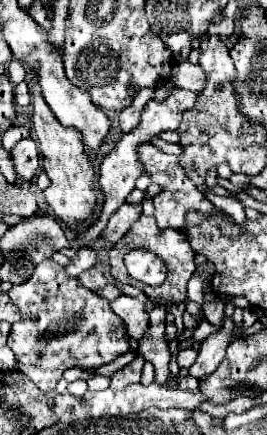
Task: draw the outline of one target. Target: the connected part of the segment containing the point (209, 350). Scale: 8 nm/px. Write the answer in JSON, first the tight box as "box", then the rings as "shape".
{"box":[188,319,236,379],"shape":[[[226,319],[222,331],[212,333],[210,337],[206,337],[206,339],[202,341],[198,359],[196,359],[196,363],[188,369],[192,377],[202,379],[202,377],[212,375],[212,373],[216,371],[216,367],[218,367],[220,361],[224,359],[224,351],[226,351],[226,347],[228,347],[228,343],[234,339],[234,333],[232,333],[234,329],[236,329],[236,325],[232,323],[232,319]]]}

